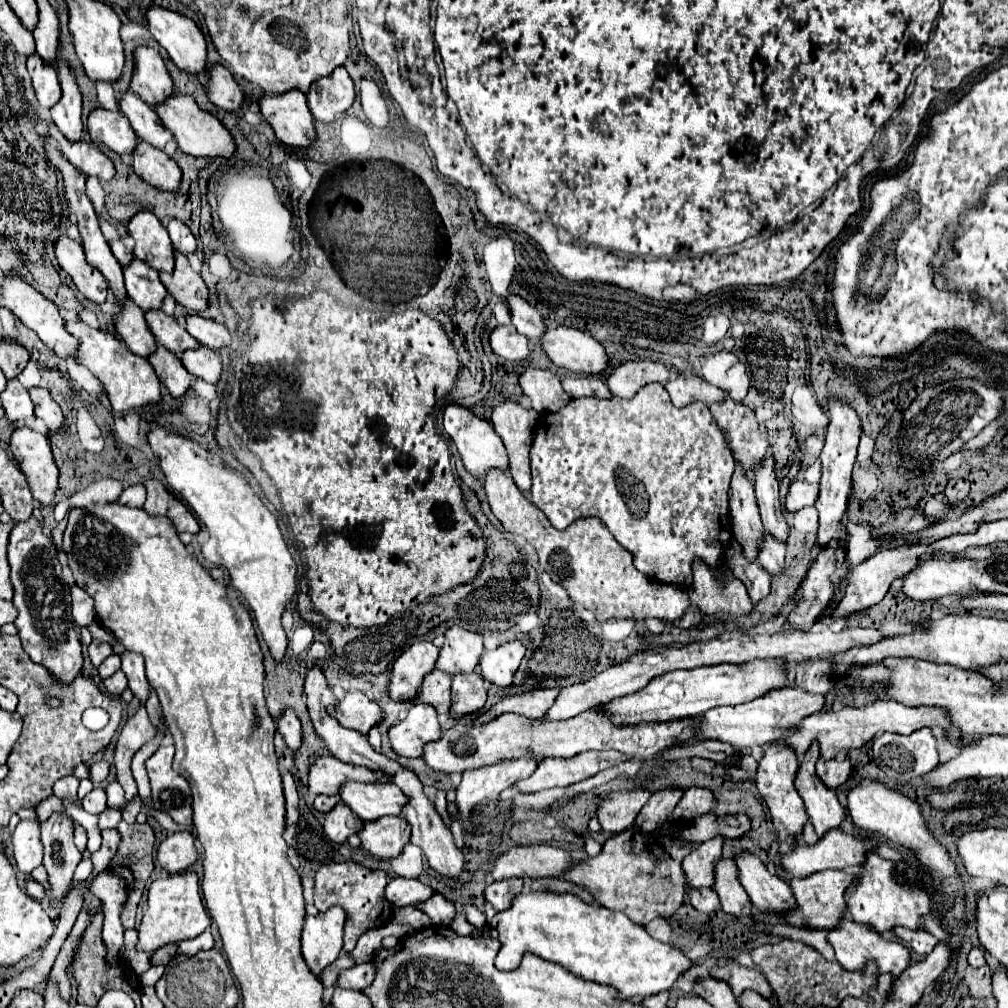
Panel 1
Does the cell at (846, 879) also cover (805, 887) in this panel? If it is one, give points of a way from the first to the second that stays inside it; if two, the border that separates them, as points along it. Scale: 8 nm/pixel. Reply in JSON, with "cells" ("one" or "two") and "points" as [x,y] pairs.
{"cells":"one","points":[[808,884]]}

